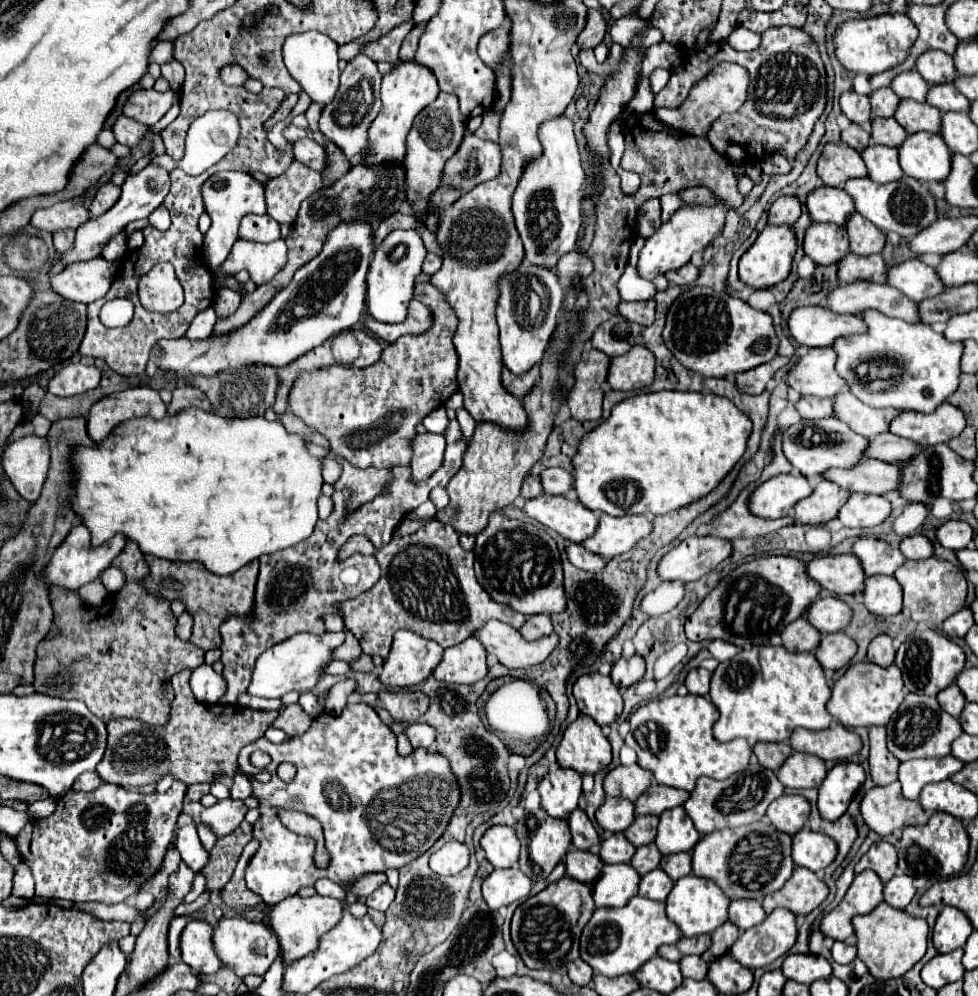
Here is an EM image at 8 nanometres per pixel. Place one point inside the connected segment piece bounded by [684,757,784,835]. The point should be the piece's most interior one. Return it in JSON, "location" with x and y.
{"location":[742,798]}

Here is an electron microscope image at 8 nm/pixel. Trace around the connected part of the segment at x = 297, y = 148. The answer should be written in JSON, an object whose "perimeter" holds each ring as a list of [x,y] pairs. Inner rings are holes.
{"perimeter":[[[298,139],[292,143],[292,153],[294,153],[294,159],[298,159],[300,163],[316,169],[316,171],[322,171],[324,165],[326,165],[326,155],[324,155],[324,147],[318,145],[314,139]]]}

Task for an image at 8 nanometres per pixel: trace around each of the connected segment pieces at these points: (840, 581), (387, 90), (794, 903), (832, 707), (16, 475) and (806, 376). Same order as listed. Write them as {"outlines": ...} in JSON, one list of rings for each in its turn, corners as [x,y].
{"outlines":[[[[850,553],[814,557],[806,563],[804,573],[834,595],[848,595],[862,589],[864,571],[858,557]]],[[[400,61],[392,67],[390,73],[382,77],[382,111],[374,119],[370,127],[370,141],[366,151],[372,155],[368,157],[368,163],[402,163],[406,153],[406,135],[412,127],[414,117],[438,95],[438,83],[434,79],[434,73],[426,69],[424,65],[418,65],[418,61]]],[[[794,867],[794,877],[786,881],[778,893],[770,893],[770,897],[764,897],[764,911],[770,913],[776,907],[786,907],[796,915],[808,915],[812,909],[816,909],[824,899],[828,897],[828,887],[822,879],[816,877],[810,869]]],[[[852,663],[846,673],[834,683],[832,697],[828,701],[828,713],[840,721],[844,727],[872,727],[872,725],[886,725],[892,713],[900,707],[906,695],[902,673],[896,665],[882,669],[874,663]]],[[[24,435],[10,441],[2,455],[2,465],[16,491],[34,503],[40,497],[40,489],[50,467],[50,449],[46,437]]],[[[812,347],[806,355],[798,357],[798,361],[794,363],[794,367],[790,369],[788,387],[794,389],[794,391],[798,391],[800,395],[834,397],[846,385],[846,381],[836,373],[834,363],[836,363],[836,353],[834,353],[832,347]]]]}

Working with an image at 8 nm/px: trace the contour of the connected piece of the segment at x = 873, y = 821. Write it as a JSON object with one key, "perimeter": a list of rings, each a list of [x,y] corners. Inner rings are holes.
{"perimeter":[[[898,781],[886,787],[872,787],[860,803],[860,813],[866,825],[882,837],[898,827],[924,825],[928,821],[922,805],[902,795]]]}

